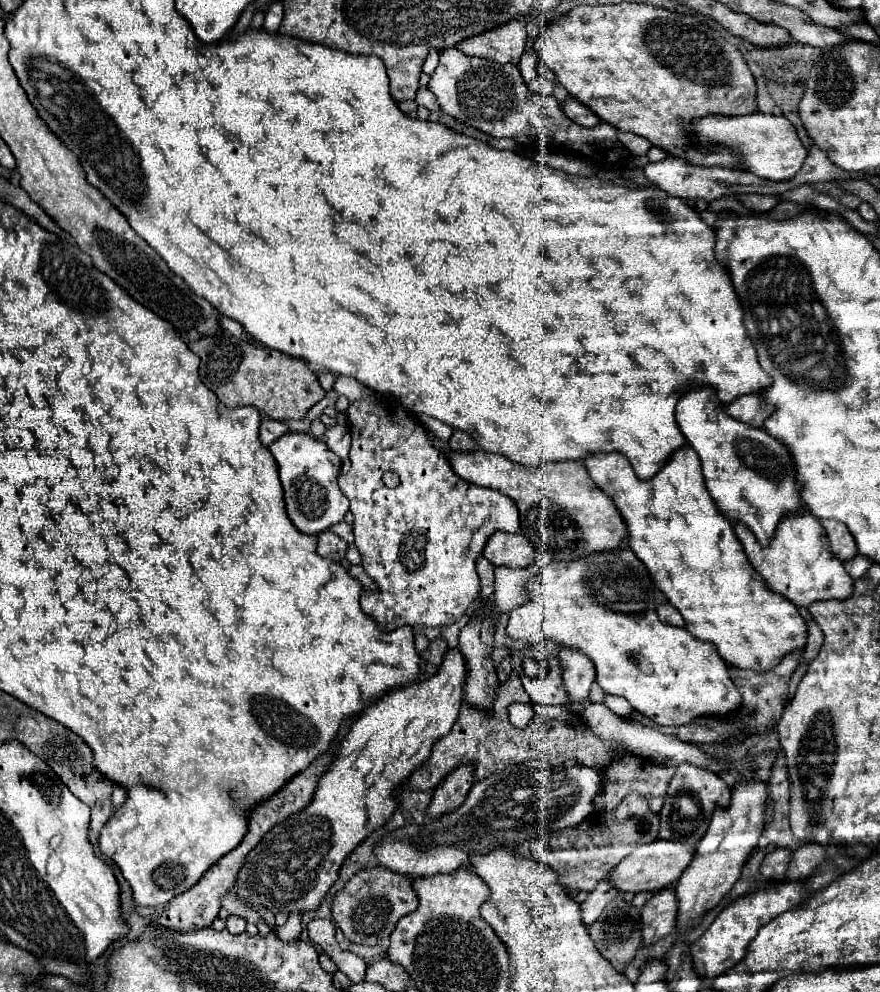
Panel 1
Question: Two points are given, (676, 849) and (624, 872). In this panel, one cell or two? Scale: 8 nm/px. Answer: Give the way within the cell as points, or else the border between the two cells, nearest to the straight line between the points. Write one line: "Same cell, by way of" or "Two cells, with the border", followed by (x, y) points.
Same cell, by way of (639, 854)

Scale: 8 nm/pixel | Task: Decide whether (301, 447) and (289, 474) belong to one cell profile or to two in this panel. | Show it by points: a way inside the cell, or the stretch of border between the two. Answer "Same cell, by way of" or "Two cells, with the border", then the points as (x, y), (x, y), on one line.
Same cell, by way of (295, 458), (289, 468)

